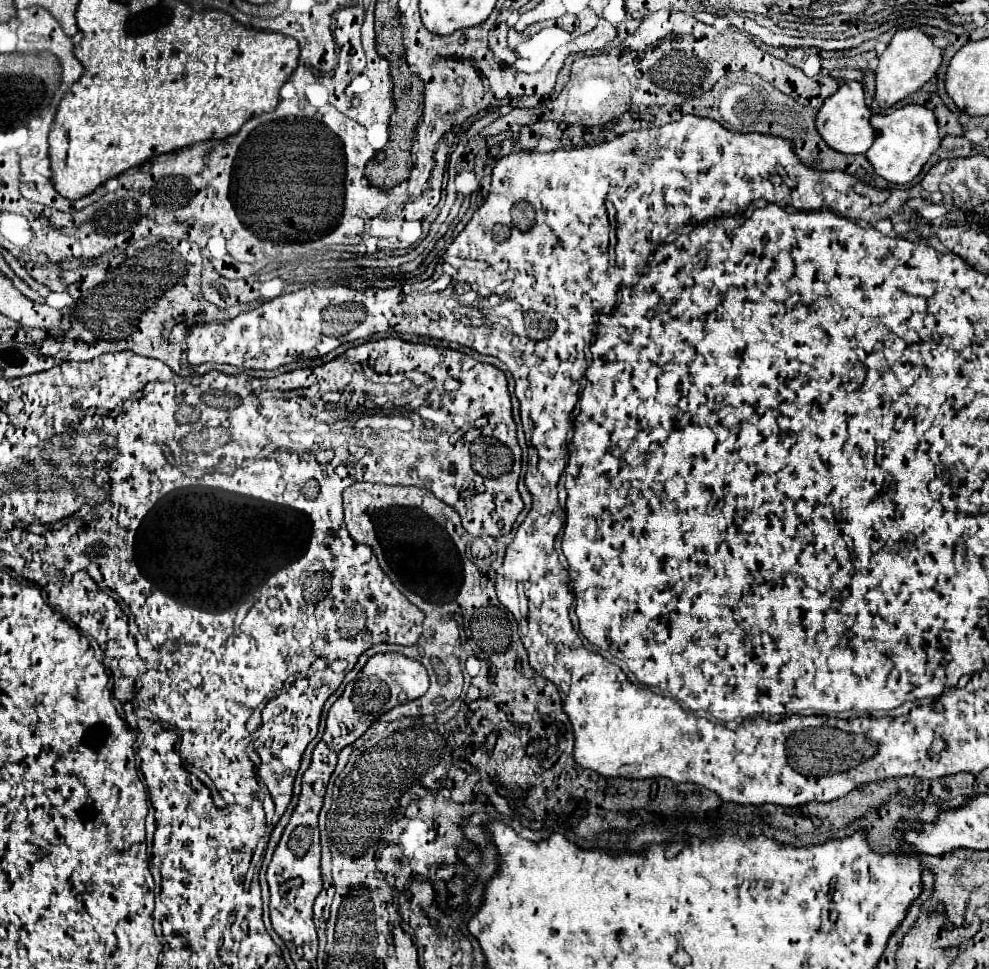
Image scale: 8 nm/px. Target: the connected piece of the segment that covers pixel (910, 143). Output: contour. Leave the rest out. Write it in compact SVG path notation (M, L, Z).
M906 105L890 115L872 115L870 123L876 131L876 141L866 151L866 157L874 171L890 183L910 183L922 171L930 155L940 147L942 137L938 131L938 119L934 119L934 113L928 107Z

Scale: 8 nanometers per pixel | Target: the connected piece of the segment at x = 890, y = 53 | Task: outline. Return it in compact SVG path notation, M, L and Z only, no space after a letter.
M918 27L902 29L898 31L886 51L878 57L878 67L876 67L876 97L872 101L872 111L888 109L894 103L906 99L908 95L920 91L936 73L938 67L942 65L942 49L934 45L932 37L924 33Z

